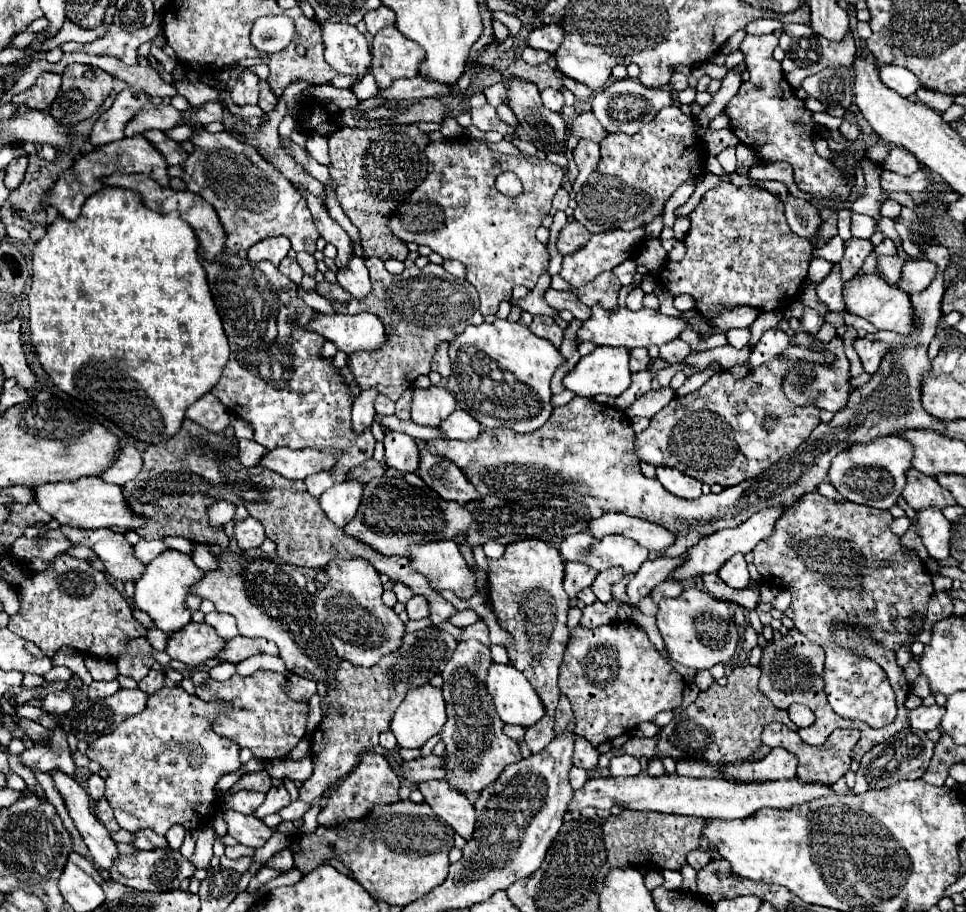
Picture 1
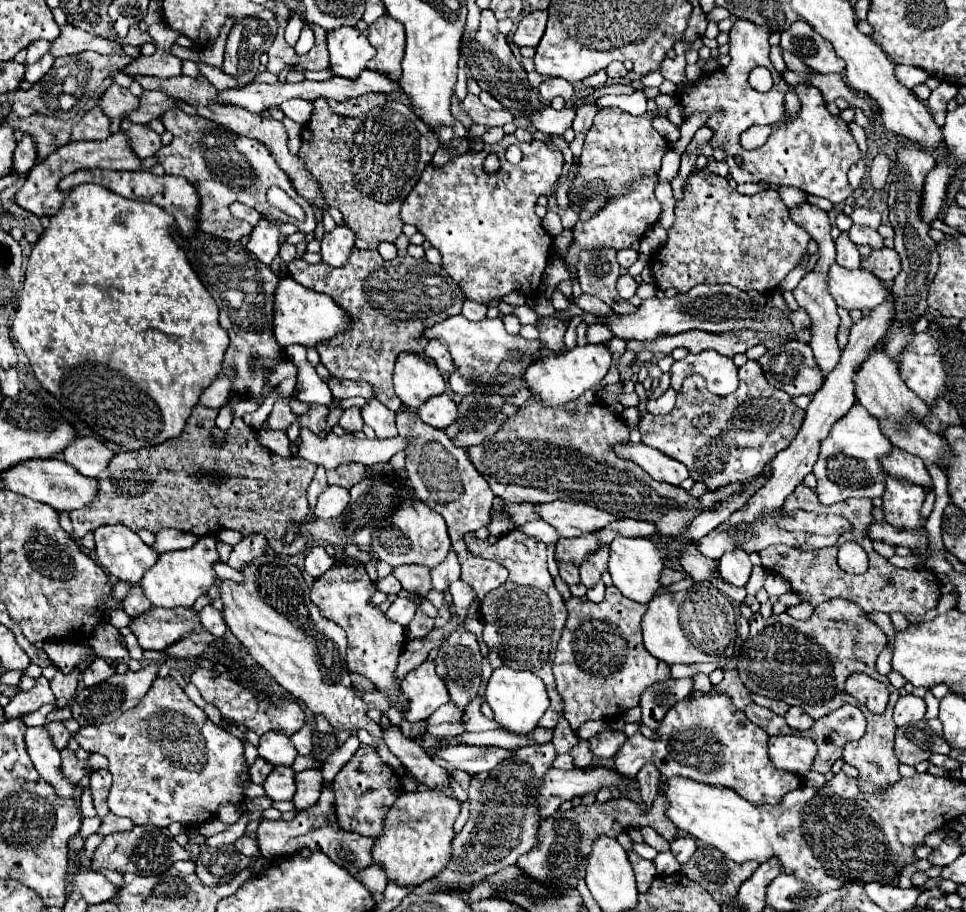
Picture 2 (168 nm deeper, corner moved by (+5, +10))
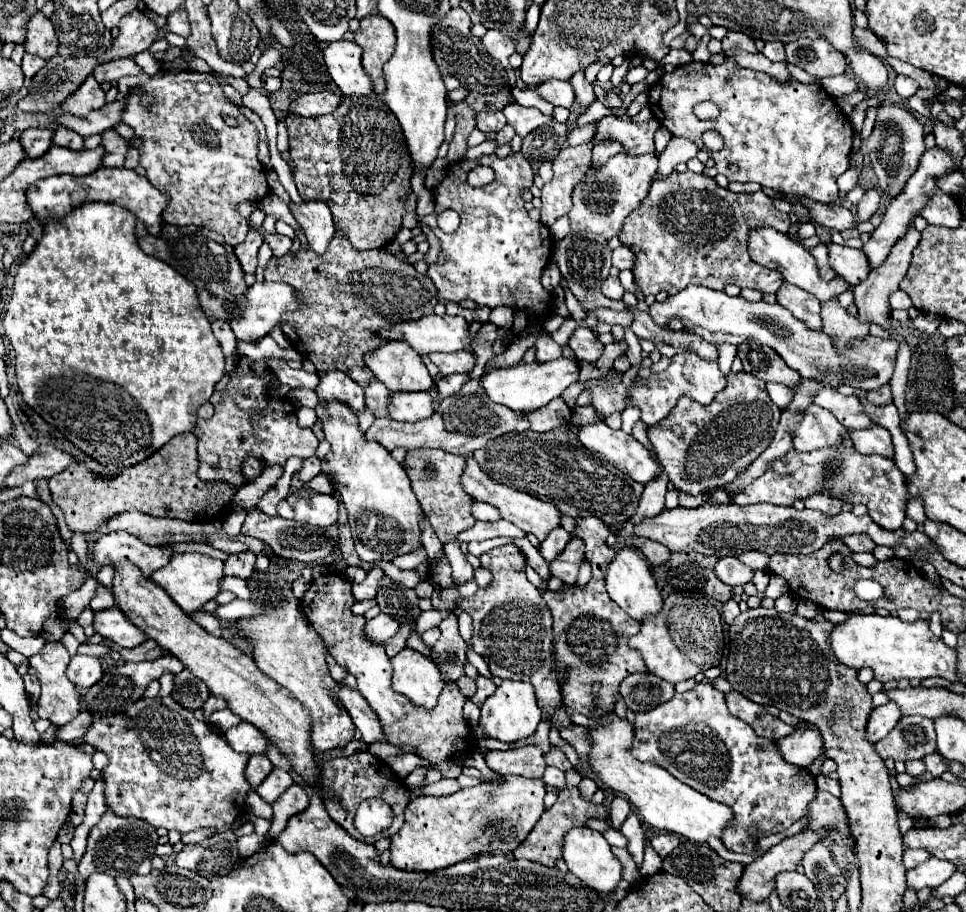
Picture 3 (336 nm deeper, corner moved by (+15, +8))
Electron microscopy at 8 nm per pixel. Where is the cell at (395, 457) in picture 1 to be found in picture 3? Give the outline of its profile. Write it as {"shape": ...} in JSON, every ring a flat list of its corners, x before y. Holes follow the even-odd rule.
{"shape":[[328,372,320,374,320,386,316,388,316,394,322,400,338,400,352,408,354,414,362,414,366,410,364,402,364,390,352,382,344,372]]}

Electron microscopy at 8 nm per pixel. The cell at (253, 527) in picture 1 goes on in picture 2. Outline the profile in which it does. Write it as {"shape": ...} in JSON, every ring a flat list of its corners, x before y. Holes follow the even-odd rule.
{"shape":[[252,534,242,538,242,542,238,542,228,558,228,566,232,566,234,570,242,570,246,568,246,564,250,564,254,558,266,554,268,548,268,540,262,534]]}

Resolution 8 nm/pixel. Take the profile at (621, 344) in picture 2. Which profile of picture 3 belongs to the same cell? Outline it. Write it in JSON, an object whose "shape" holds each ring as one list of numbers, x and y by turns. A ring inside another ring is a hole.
{"shape":[[578,326,574,330,574,334,568,340,568,346,574,350,574,354,580,360,586,360,586,362,592,362,592,364,604,352,604,346,598,342,598,338,594,336,594,332,590,328,586,328,586,326]]}

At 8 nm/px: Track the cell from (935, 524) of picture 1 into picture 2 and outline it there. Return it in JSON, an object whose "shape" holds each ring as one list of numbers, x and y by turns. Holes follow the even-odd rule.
{"shape":[[886,476,886,492,882,494,882,510,888,524,894,528,912,530,920,526,920,506,926,498,926,490,916,484,906,484,906,480,894,480,894,476]]}

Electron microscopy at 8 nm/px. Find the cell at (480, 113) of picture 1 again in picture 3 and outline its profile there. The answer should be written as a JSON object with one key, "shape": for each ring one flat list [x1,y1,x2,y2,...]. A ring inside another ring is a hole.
{"shape":[[498,110,498,112,478,112,476,114,476,126,482,130,482,132,498,132,502,130,506,124,506,118,504,114]]}

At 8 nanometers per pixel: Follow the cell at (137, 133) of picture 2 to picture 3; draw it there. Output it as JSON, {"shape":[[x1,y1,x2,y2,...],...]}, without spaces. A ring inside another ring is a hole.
{"shape":[[114,128,102,134,102,146,106,148,106,156,102,164,106,168,120,168,124,166,124,158,128,152,128,140,124,140]]}

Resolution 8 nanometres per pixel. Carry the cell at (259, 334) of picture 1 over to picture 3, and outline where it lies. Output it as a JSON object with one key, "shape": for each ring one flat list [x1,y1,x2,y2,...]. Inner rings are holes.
{"shape":[[162,226,162,236,152,236,148,230,142,230,138,234,138,242,146,254,152,254,166,264,170,264,174,270,178,270,184,278,188,278,198,288,198,300,202,310,206,312,208,320,230,320,230,314,226,312,224,304,234,302,238,296,242,296,248,290,248,284,244,282,244,270,240,262,236,260,234,248,224,242,224,238,216,232,210,232,206,228,196,226]]}

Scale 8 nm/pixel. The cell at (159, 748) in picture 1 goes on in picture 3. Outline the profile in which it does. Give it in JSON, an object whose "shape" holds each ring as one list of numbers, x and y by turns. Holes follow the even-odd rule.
{"shape":[[172,696,140,698,124,714,114,714,92,722,82,740,108,756,108,766,102,770,104,798,106,806,116,816,142,818,154,828,164,826,168,830,180,830,186,834,200,826,226,832,244,812,246,792,252,790,244,778,244,768,250,756,234,752,222,734,214,732,206,722,196,720,194,714,180,706]]}

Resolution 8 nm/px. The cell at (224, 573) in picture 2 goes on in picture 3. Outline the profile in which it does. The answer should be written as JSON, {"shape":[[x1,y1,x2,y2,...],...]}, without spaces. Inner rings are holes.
{"shape":[[226,576,220,578,220,590,230,590,238,598,244,598,244,600,250,598,250,590,246,586,246,580,242,580,242,578,226,578]]}

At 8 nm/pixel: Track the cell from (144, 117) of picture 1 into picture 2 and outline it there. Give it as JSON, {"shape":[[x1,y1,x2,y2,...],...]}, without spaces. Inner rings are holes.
{"shape":[[112,84,98,100,98,106,102,108,102,112,106,112,106,116,110,118,110,132,112,134,120,130,120,122,124,118,126,112,134,110,138,106,138,98,132,96,126,88]]}

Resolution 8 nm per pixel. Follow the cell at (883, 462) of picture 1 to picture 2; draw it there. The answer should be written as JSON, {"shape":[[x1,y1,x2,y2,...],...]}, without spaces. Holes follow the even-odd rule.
{"shape":[[858,402,842,416,842,420,834,422,830,436,826,436,820,444,820,458,814,464,814,476,818,480,816,492,822,506,830,506,836,502,844,502,848,498,874,498,884,492,884,470,878,462,880,454,888,454,892,448,890,440,882,434,878,420,866,412]]}

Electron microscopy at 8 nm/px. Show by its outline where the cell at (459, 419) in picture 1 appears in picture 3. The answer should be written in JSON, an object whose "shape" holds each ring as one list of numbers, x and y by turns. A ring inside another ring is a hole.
{"shape":[[416,392,416,394,390,394,390,416,400,422,420,422,434,414,432,394]]}

